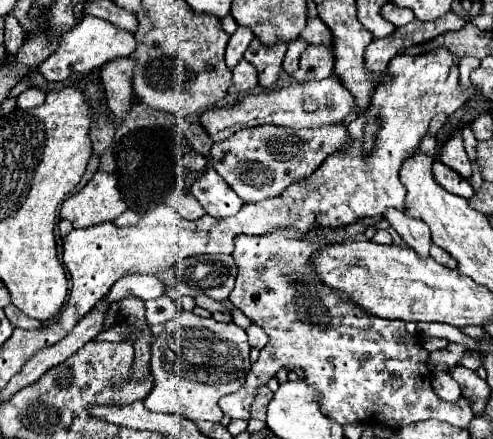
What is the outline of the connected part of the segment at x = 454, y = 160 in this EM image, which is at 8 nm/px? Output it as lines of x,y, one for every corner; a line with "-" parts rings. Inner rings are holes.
454,134
454,136
450,136
450,140
446,140
446,144
440,148
440,160
446,166
450,166
452,170
456,170
460,176
470,180
472,170
470,170
470,162
468,162
468,156
462,146
460,134

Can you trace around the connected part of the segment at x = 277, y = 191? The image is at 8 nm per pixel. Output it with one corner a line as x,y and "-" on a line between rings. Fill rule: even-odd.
270,124
264,128
244,128
244,132
234,132
230,140
212,144
210,156
214,170
244,202
258,202
280,196
282,190
288,188
292,182
310,176
328,154
348,144
350,138
346,126
294,130

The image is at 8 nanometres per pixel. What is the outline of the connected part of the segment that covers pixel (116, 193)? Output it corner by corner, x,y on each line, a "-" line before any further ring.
96,172
92,180
74,196
66,198
60,208
60,218
72,222
74,228
112,222
126,210
126,202
112,174

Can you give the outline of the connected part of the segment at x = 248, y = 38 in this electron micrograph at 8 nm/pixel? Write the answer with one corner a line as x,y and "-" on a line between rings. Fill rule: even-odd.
238,26
236,32
230,36
230,42
228,42
228,48
226,48
226,66
232,70
244,56
246,48
250,46
254,34
250,28
246,26

